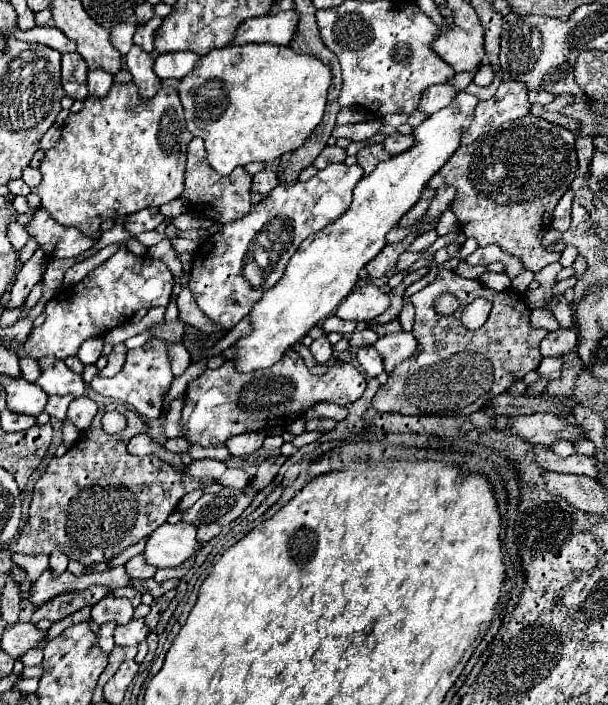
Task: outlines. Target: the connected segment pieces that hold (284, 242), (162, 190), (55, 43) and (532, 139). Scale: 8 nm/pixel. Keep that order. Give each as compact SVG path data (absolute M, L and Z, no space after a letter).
M329 164L307 182L293 182L289 186L279 184L247 216L221 226L217 234L207 238L195 250L189 288L201 312L205 312L217 326L221 326L221 330L231 330L243 316L247 316L253 310L253 306L263 298L263 294L283 278L287 262L291 260L299 244L307 240L309 236L317 234L319 230L323 230L327 224L335 222L351 206L351 192L355 184L361 180L361 176L363 176L363 170L359 164L353 164L353 166Z
M133 82L113 84L103 100L87 98L85 108L79 114L69 114L63 124L63 138L55 148L45 152L39 166L43 180L37 186L41 206L57 224L77 228L83 236L95 238L99 224L105 218L113 218L113 214L129 216L149 206L163 206L183 194L185 158L191 140L193 134L185 128L183 106L175 90L163 88L153 102L143 102Z
M35 26L27 32L23 30L15 30L17 38L21 40L29 40L29 42L39 42L39 44L45 44L53 50L59 50L61 54L65 52L73 52L77 46L73 40L69 40L59 28L53 28L53 26Z
M527 114L481 134L481 138L469 146L461 146L429 180L429 188L457 188L451 210L463 234L467 238L473 236L479 246L499 244L503 250L523 260L525 270L537 273L561 256L547 252L541 240L551 228L555 204L575 178L577 154L573 144L573 132Z

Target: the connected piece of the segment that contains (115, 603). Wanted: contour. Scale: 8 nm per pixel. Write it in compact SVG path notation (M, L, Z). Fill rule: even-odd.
M107 596L101 602L97 602L91 610L91 618L97 624L105 622L115 622L115 624L127 624L133 616L133 606L127 598L115 598Z

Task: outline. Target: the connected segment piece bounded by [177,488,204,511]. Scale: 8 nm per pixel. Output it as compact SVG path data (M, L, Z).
M199 488L196 489L190 493L187 493L182 499L181 502L179 502L177 509L179 511L181 510L187 510L187 508L190 508L193 506L193 504L203 495L203 489Z

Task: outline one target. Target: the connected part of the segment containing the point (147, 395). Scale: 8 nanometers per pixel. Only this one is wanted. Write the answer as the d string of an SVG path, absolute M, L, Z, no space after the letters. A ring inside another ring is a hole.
M149 338L141 348L127 352L127 360L119 376L95 378L95 382L91 382L91 388L103 396L111 396L129 404L141 418L151 420L151 418L161 416L163 396L167 394L171 382L173 382L173 374L171 374L171 364L169 364L167 342L161 338Z

